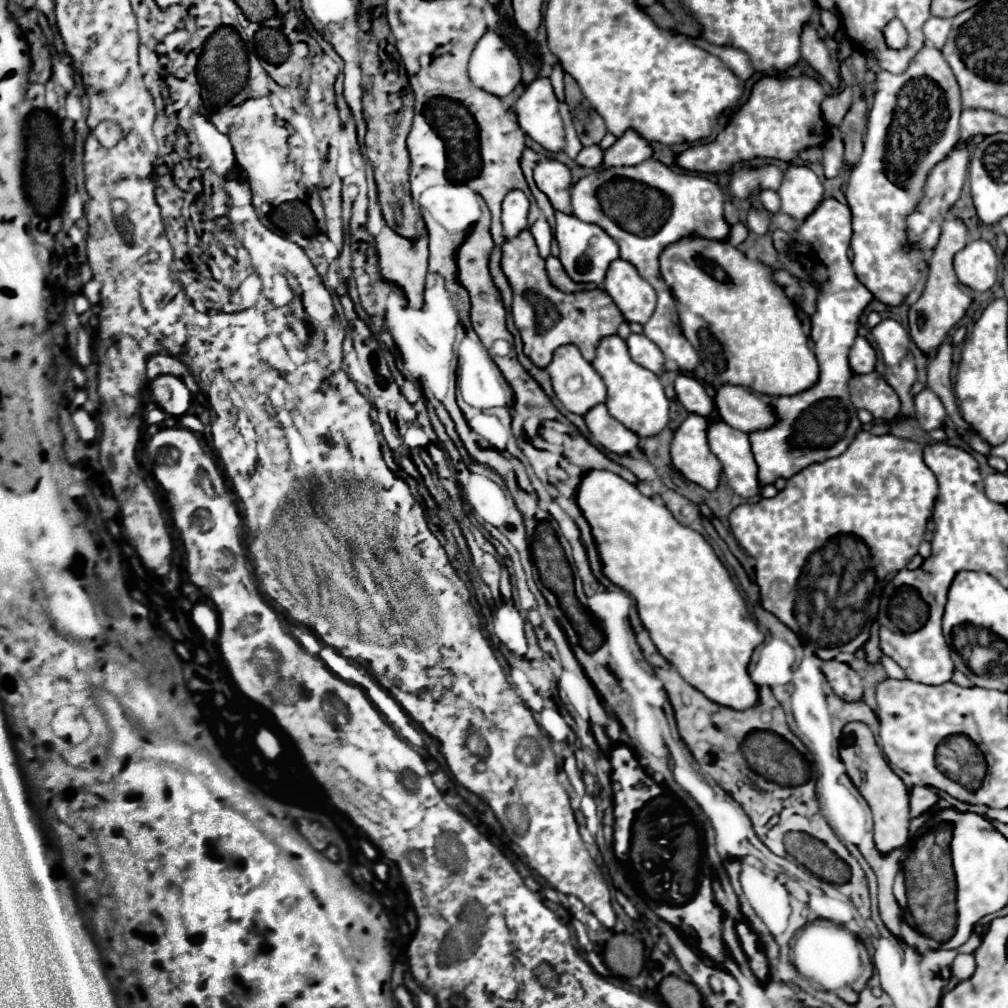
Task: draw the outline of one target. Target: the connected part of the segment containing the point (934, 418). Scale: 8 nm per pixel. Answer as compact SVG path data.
M922 389L914 397L914 407L916 407L916 419L924 431L942 427L942 423L946 419L946 409L944 409L940 397L936 397L936 393L932 393L930 389Z

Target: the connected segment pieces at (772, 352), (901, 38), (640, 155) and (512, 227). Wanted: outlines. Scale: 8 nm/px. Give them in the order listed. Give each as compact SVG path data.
M682 239L662 251L660 271L676 299L682 333L700 353L700 361L708 371L704 381L712 385L750 387L768 397L790 397L818 383L820 369L816 355L808 347L808 337L802 331L794 305L772 279L770 267L750 261L728 241Z
M900 21L888 23L888 27L884 29L884 37L886 37L888 47L892 47L892 49L902 49L906 45L906 41L908 41L908 33L902 27Z
M636 131L624 133L610 149L606 149L604 167L624 167L624 165L638 165L650 159L654 153L650 141L640 137Z
M516 189L506 195L502 203L502 225L506 237L516 237L520 231L528 229L528 209L530 201L524 191Z

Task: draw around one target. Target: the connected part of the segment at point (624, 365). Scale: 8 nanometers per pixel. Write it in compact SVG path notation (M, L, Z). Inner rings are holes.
M620 335L602 337L592 365L608 389L606 407L614 419L618 419L624 427L628 427L630 431L634 431L640 437L656 435L658 431L662 431L666 427L670 403L666 399L662 383L656 373L648 373L648 369L644 369L632 361L632 357L628 353L628 345Z

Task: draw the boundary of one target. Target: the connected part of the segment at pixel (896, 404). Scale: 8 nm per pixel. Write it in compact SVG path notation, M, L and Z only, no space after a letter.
M878 371L866 375L854 373L848 387L852 405L870 411L876 421L892 421L900 413L900 397Z

